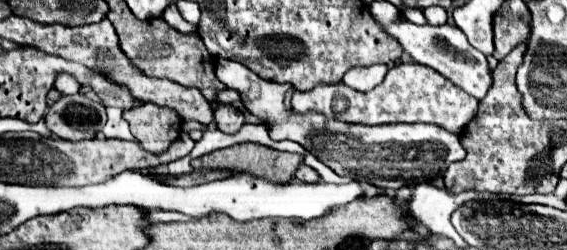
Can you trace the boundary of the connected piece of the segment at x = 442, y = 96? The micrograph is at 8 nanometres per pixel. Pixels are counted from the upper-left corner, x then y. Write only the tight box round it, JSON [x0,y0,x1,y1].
[293,63,477,133]

